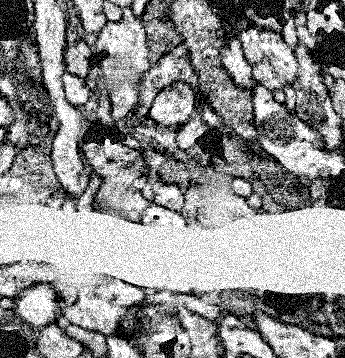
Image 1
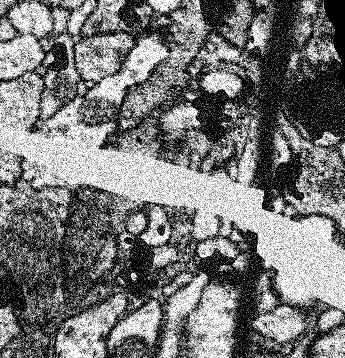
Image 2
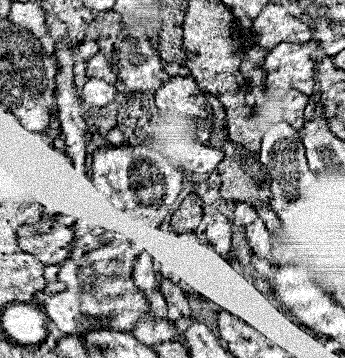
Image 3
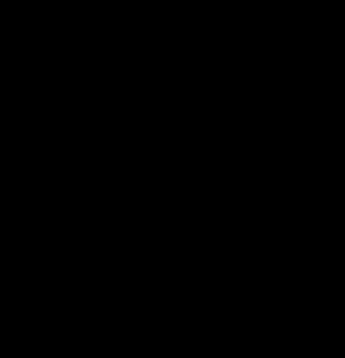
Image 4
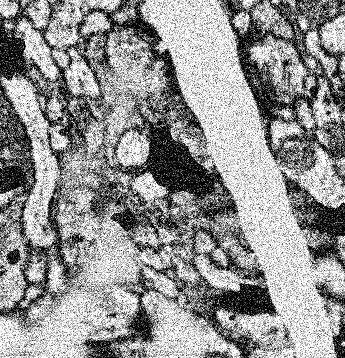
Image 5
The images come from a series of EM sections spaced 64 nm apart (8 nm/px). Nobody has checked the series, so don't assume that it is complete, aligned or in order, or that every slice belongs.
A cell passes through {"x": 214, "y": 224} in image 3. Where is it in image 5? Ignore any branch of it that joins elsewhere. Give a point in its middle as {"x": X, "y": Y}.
{"x": 185, "y": 273}

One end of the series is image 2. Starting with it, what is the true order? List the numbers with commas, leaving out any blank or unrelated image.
2, 1, 5, 3

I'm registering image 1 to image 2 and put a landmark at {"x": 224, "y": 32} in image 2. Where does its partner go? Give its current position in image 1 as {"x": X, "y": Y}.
{"x": 171, "y": 42}

